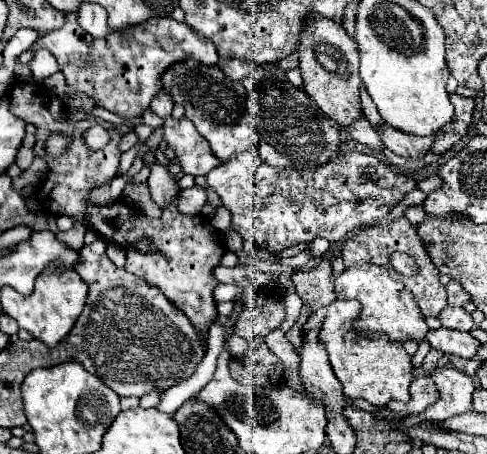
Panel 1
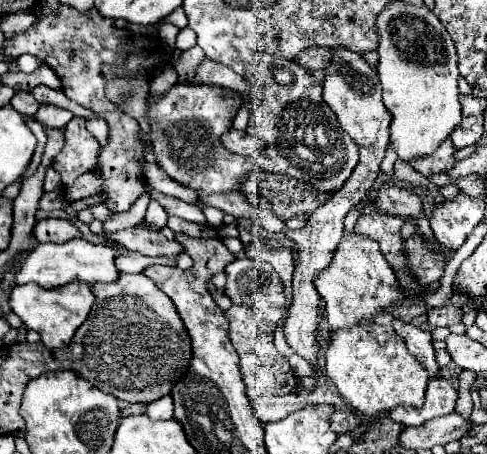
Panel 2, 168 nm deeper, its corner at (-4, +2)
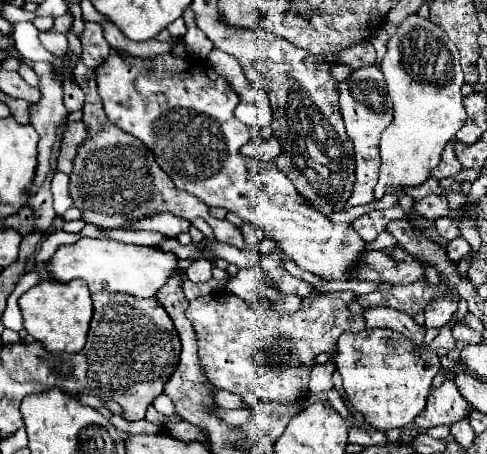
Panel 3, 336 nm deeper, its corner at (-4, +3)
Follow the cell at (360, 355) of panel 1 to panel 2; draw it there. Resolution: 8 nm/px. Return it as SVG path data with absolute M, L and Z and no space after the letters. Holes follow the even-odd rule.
M357 324L332 332L326 348L326 374L334 380L342 398L366 418L392 412L400 404L414 408L424 404L424 390L428 384L426 370L408 352L392 326Z

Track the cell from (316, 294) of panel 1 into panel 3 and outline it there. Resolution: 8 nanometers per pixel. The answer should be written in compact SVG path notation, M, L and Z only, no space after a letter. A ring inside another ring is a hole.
M376 65L356 69L350 79L338 85L338 91L340 91L340 111L346 123L346 133L354 145L354 155L356 155L356 183L344 207L348 209L356 205L366 205L374 199L372 195L374 195L374 185L378 181L378 169L380 169L378 139L382 131L392 123L392 101L388 97L384 75Z

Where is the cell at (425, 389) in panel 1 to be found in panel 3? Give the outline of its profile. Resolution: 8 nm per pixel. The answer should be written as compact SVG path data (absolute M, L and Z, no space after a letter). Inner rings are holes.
M444 381L440 387L432 387L428 403L422 415L414 419L414 425L420 429L430 429L436 425L454 425L456 421L466 419L470 403L460 395L454 381Z

